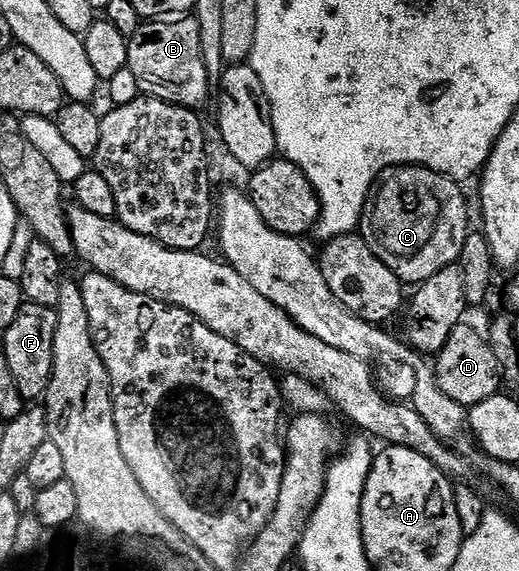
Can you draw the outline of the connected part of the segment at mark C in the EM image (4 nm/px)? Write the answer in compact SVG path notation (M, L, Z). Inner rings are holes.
M387 167L376 179L358 234L401 283L419 285L434 277L438 269L459 264L462 245L470 234L468 203L460 187L457 180L425 167Z

